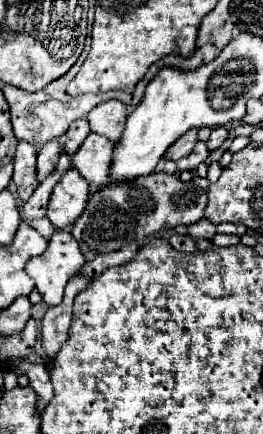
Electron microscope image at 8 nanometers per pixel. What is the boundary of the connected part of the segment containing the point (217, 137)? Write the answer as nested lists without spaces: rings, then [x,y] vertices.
[[[216,127],[216,129],[212,129],[212,135],[210,135],[210,139],[206,141],[208,149],[210,149],[210,151],[218,149],[218,147],[226,141],[226,137],[228,137],[228,129],[226,129],[226,127]]]

